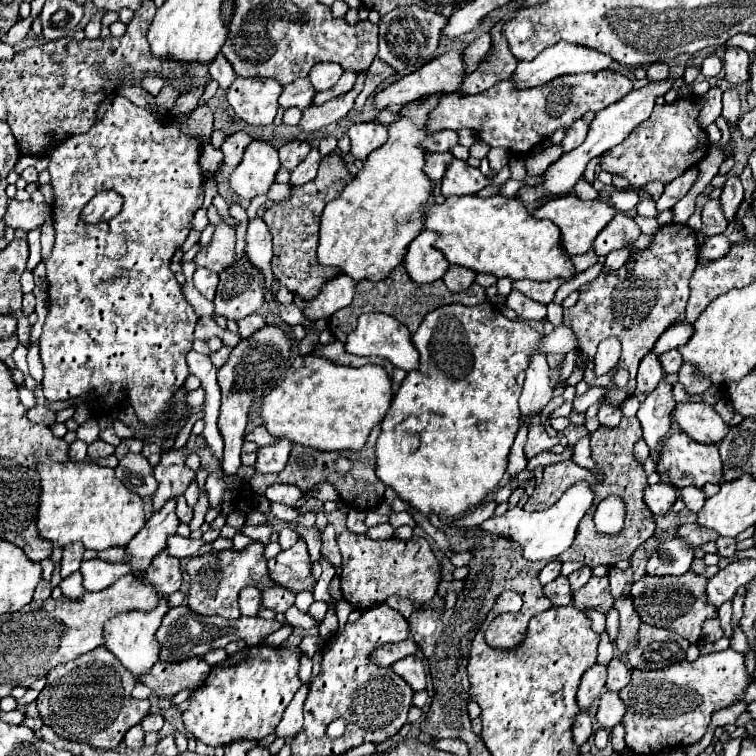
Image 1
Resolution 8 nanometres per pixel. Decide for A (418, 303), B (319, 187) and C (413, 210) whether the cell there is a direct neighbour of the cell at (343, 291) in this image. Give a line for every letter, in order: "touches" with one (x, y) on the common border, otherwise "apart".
A: touches (347, 305)
B: touches (322, 286)
C: touches (349, 276)

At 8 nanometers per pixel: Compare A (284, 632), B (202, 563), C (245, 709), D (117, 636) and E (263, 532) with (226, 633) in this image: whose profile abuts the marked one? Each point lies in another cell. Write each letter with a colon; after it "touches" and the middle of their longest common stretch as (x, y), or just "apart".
A: touches (271, 633)
B: touches (210, 615)
C: touches (254, 646)
D: touches (156, 632)
E: apart

